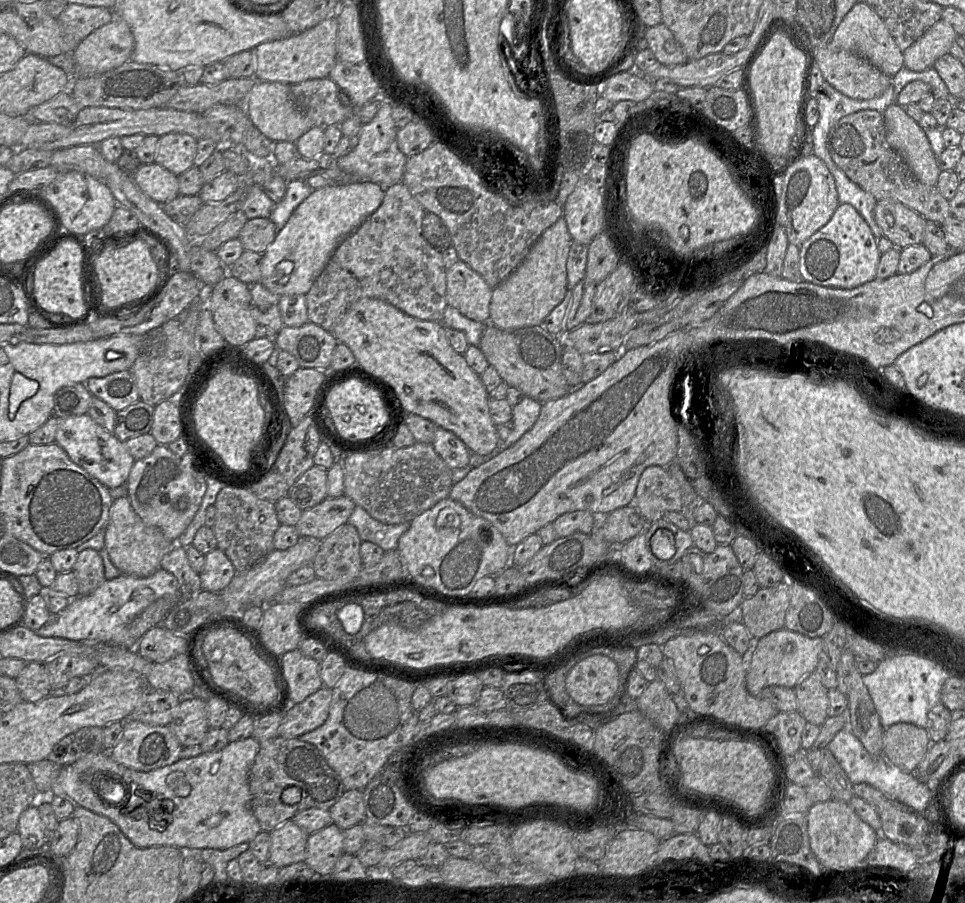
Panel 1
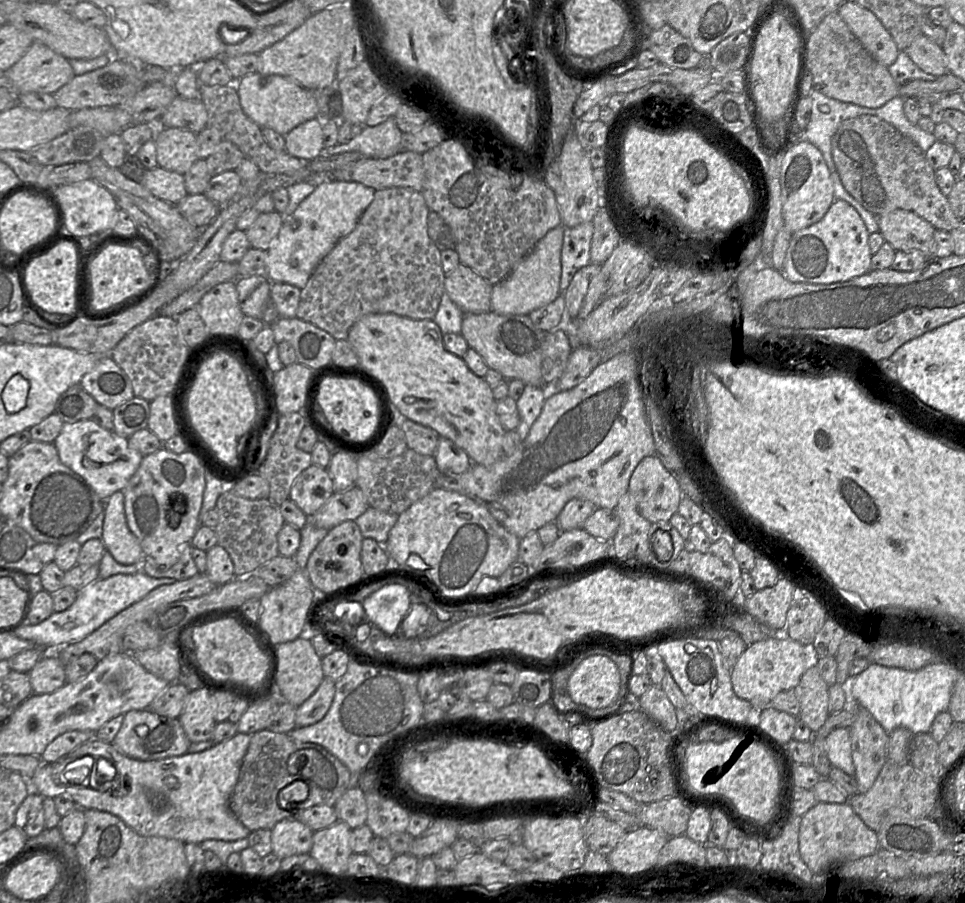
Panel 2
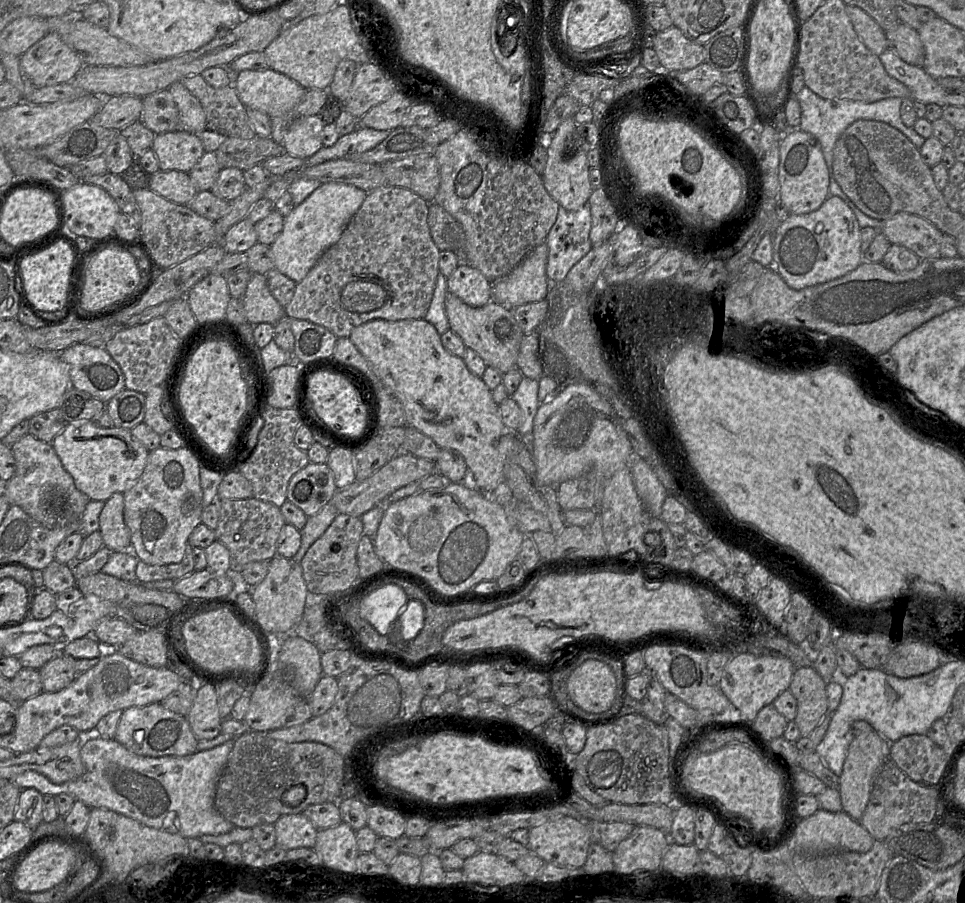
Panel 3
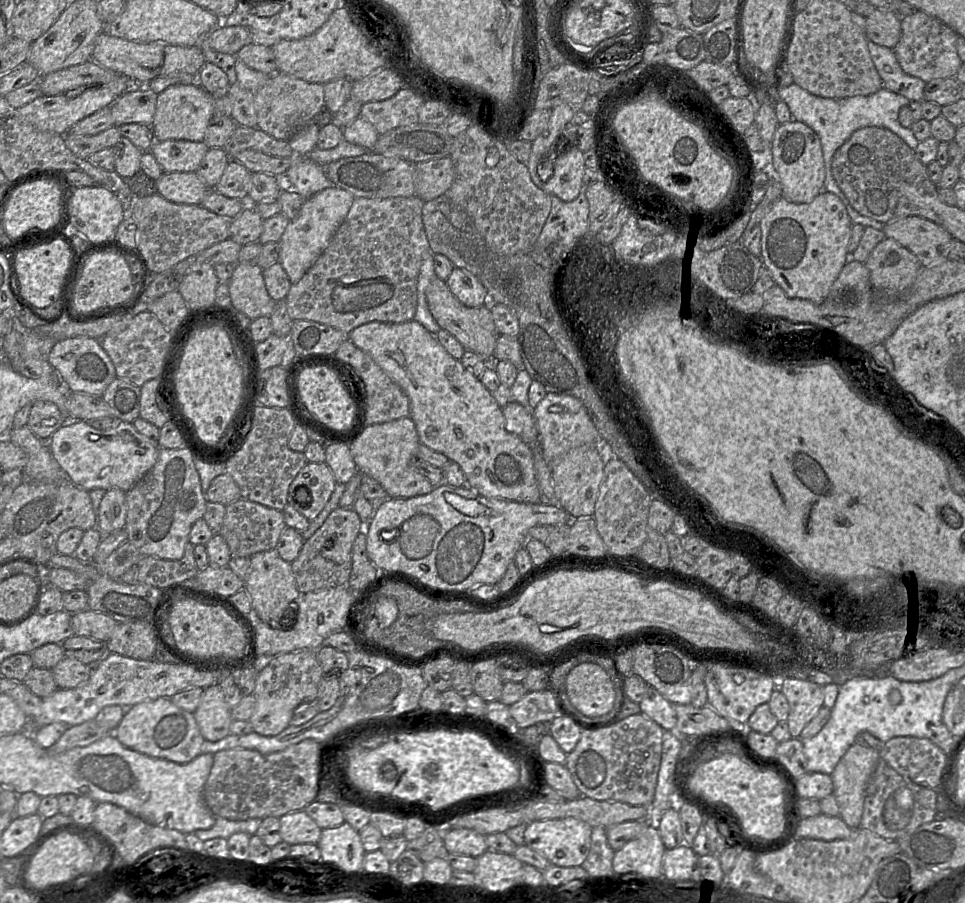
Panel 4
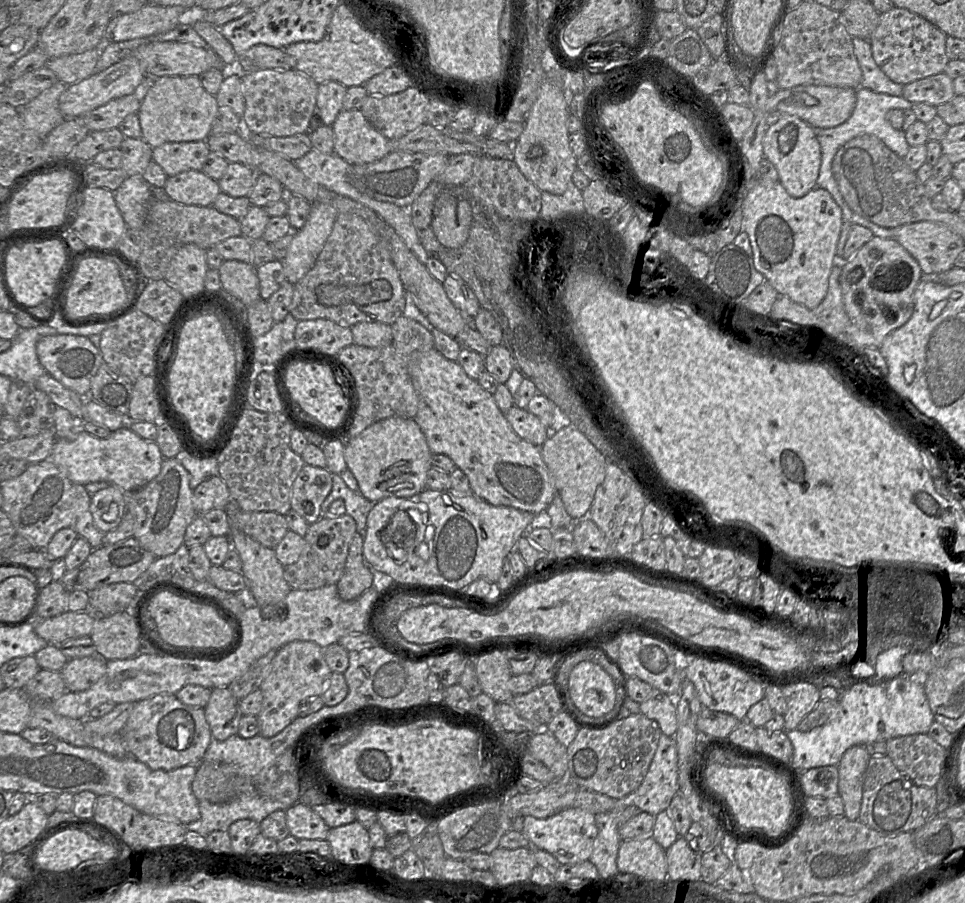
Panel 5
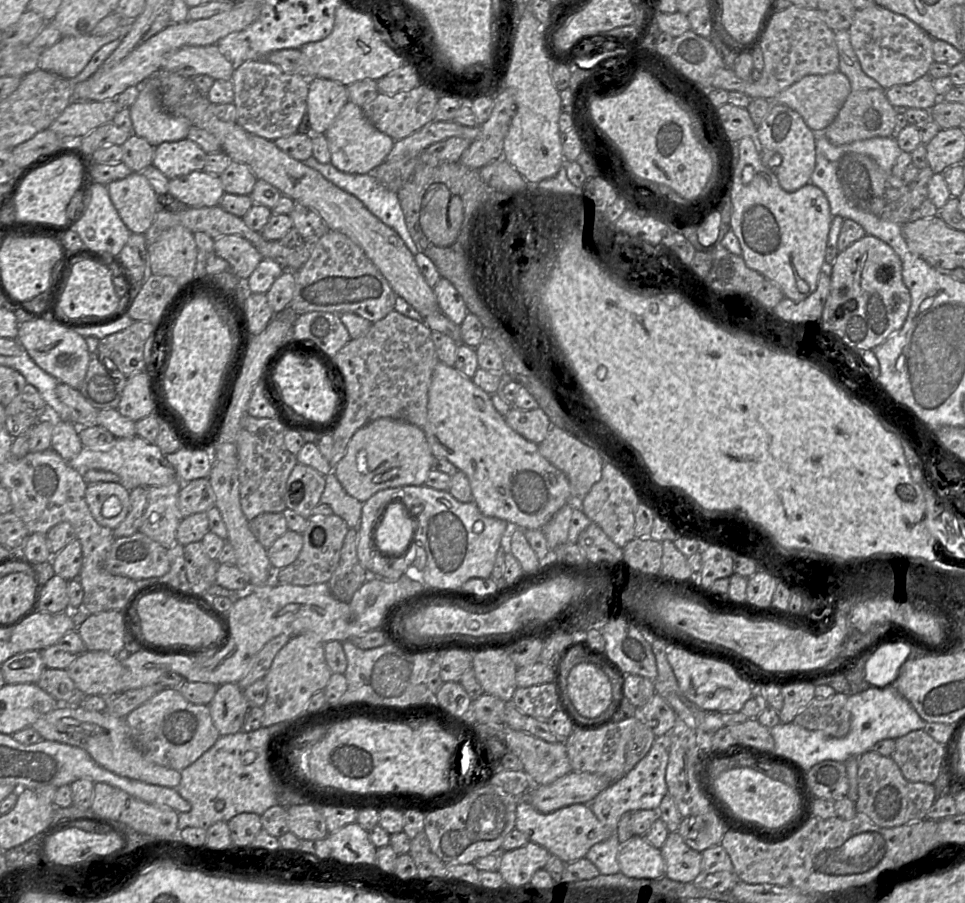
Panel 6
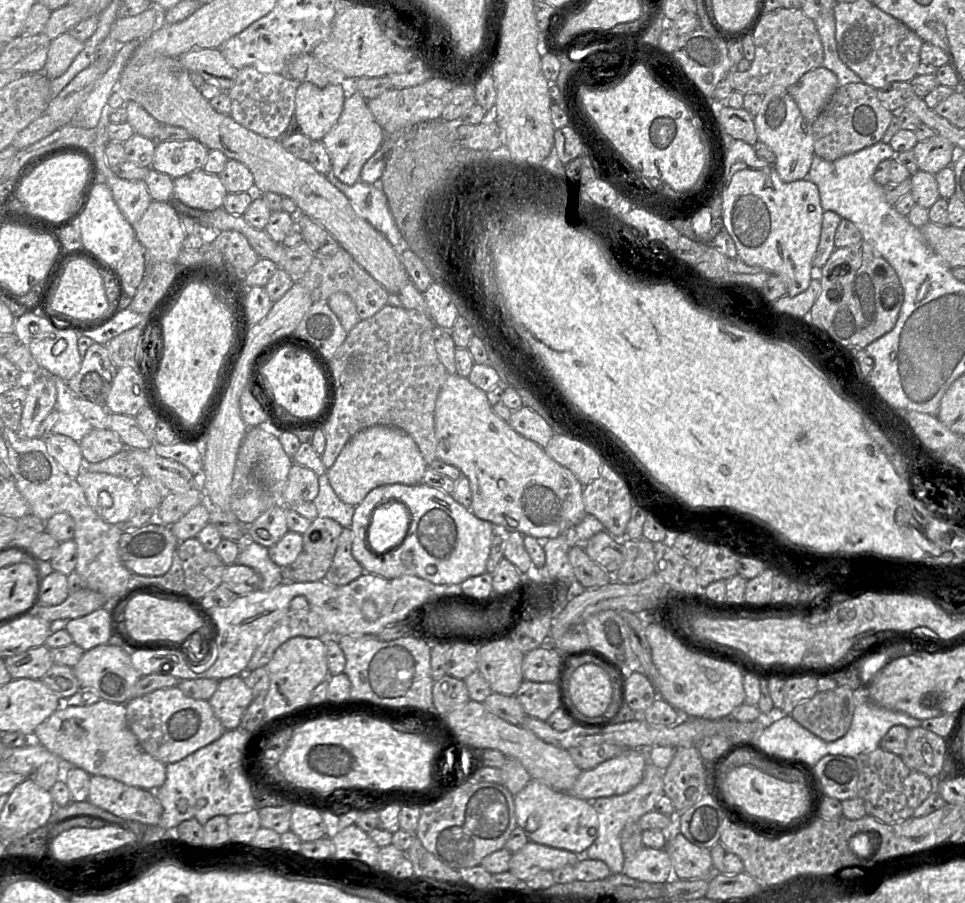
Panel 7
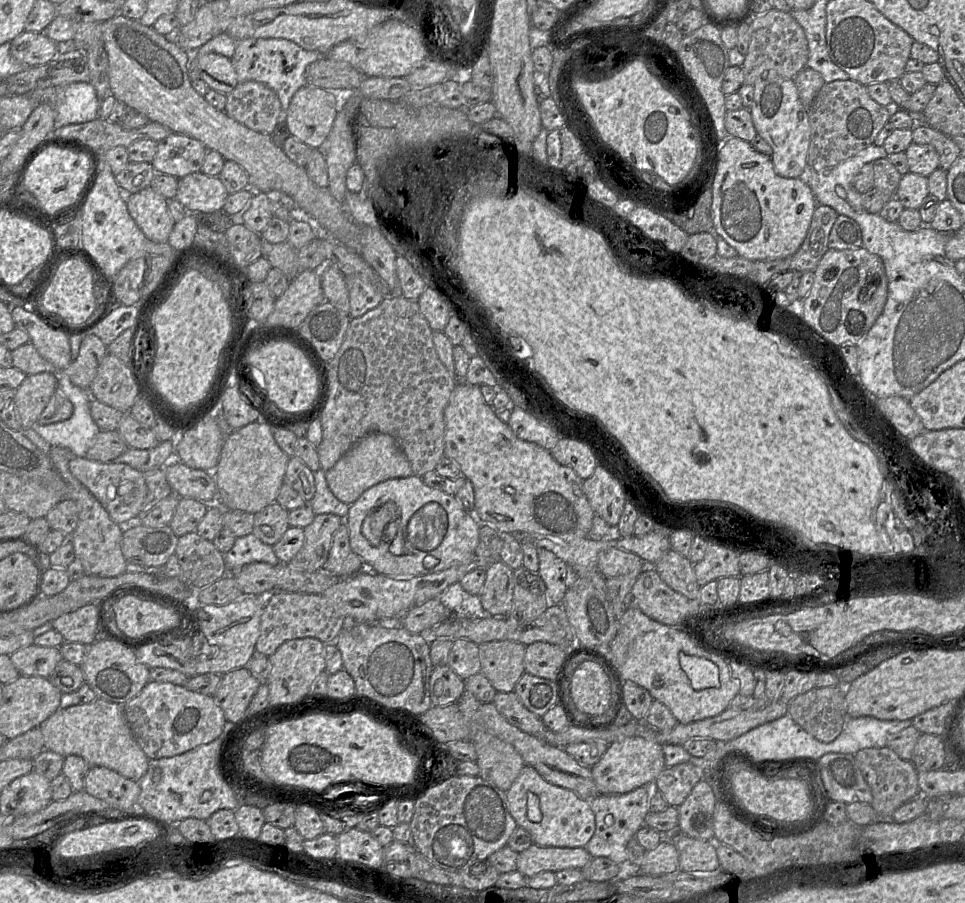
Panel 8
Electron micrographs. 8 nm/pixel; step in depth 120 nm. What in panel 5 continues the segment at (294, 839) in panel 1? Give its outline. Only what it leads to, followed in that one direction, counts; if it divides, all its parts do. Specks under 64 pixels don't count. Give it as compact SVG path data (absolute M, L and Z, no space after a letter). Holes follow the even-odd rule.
M297 802L285 811L286 823L290 835L298 840L324 840L329 827L310 806Z

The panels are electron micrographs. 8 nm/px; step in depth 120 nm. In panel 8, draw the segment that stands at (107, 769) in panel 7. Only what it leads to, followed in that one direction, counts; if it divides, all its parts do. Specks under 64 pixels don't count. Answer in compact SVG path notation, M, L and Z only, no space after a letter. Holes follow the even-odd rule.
M97 698L90 703L80 703L58 709L39 728L45 740L45 749L64 757L78 755L91 766L104 766L122 776L139 781L146 773L149 758L135 739L124 713L124 704Z

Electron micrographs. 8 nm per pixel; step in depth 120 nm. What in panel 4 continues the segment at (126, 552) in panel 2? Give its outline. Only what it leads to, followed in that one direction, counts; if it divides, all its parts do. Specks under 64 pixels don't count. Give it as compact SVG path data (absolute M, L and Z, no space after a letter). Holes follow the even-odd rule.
M111 488L106 491L97 510L97 528L103 535L121 530L125 528L126 515L126 492Z

